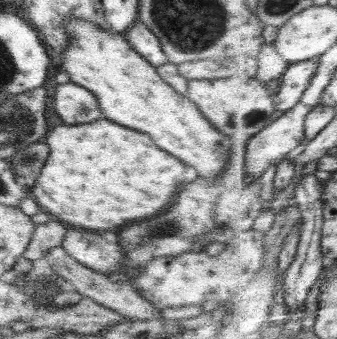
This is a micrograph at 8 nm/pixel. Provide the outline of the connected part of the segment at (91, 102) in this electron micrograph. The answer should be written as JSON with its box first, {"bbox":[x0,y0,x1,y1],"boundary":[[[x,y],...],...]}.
{"bbox":[53,81,103,124],"boundary":[[[71,81],[57,86],[53,104],[61,123],[65,124],[85,124],[103,116],[95,95]]]}

